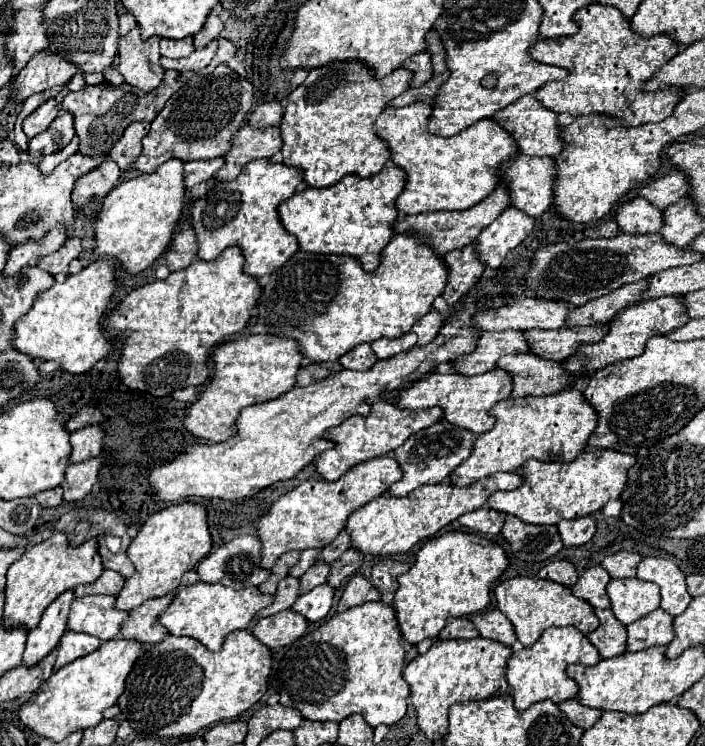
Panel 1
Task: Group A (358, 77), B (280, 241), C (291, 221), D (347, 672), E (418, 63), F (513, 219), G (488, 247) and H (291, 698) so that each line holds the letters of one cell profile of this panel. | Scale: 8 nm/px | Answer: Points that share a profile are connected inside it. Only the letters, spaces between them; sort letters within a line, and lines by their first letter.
A
B
C
D H
E
F G

